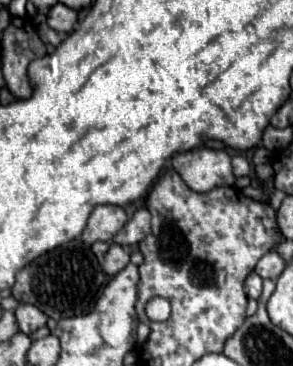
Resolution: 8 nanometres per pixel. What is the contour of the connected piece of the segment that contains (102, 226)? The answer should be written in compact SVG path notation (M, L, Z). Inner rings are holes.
M96 206L88 218L88 224L82 232L86 244L94 242L112 242L114 234L126 224L128 216L120 206Z

